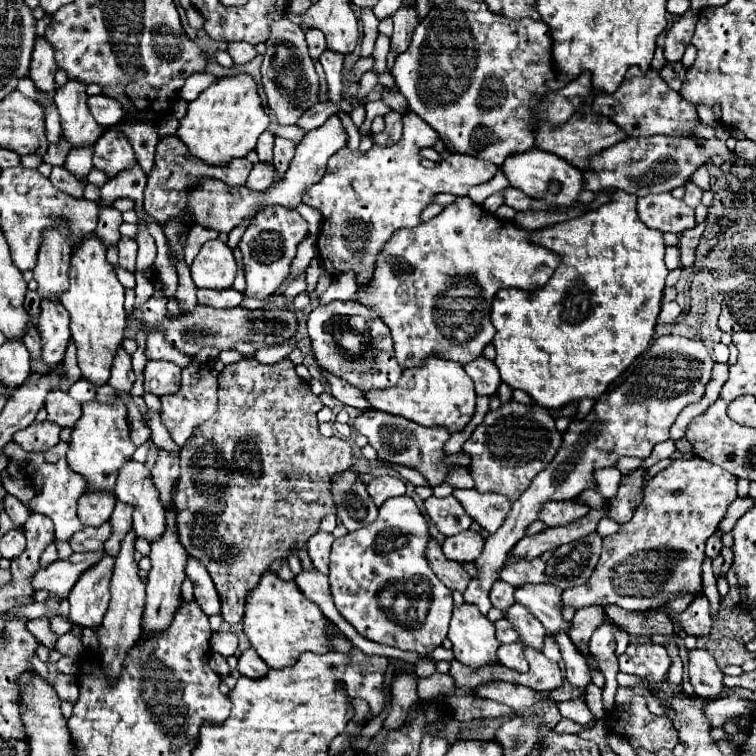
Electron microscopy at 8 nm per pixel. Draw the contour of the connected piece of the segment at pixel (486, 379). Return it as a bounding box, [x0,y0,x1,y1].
[465,357,501,395]

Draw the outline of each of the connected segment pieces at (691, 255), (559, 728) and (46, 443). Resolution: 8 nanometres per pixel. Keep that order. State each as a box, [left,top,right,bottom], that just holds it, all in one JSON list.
[[679,225,703,265],[555,718,593,734],[13,421,61,451]]

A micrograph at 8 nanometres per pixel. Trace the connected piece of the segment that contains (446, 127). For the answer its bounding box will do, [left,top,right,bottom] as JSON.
[389,1,593,165]

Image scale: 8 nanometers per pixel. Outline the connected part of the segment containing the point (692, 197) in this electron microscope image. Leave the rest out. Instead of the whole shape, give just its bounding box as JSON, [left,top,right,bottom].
[683,183,703,209]

